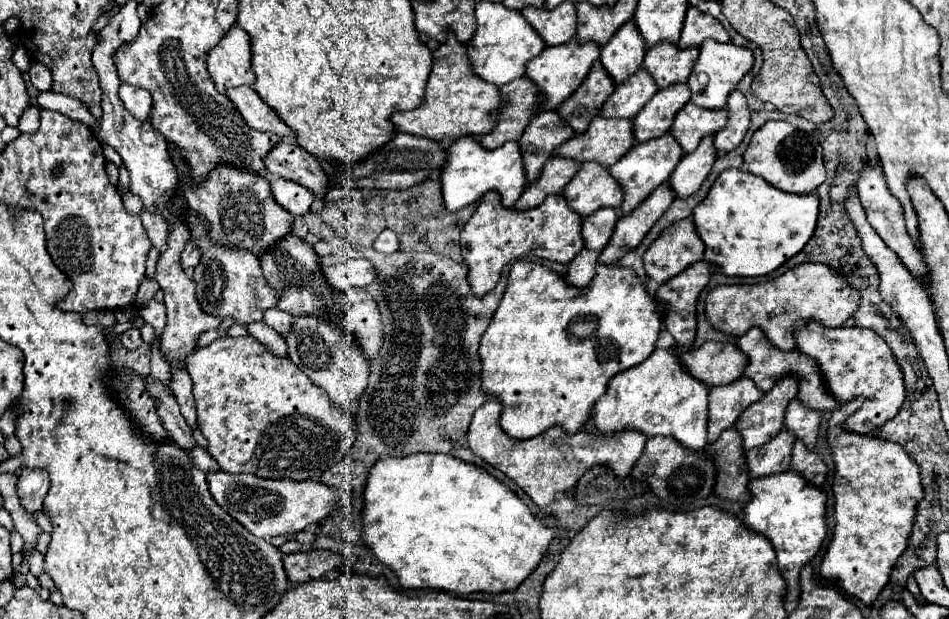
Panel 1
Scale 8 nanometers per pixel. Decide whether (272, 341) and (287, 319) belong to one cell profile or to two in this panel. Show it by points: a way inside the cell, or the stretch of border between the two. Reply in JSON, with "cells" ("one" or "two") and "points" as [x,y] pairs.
{"cells":"two","points":[[263,321],[265,324],[268,324],[268,327],[272,328],[272,331],[284,337]]}

